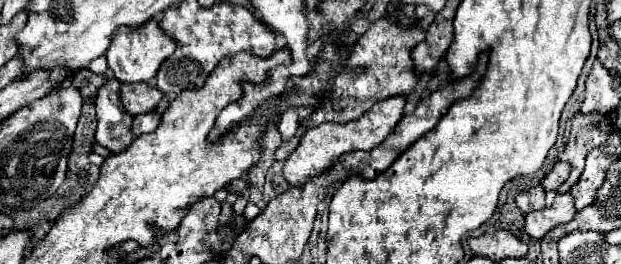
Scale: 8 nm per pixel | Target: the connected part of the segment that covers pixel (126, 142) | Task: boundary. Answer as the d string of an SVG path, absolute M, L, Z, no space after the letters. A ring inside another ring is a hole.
M116 78L104 82L104 86L98 90L94 106L98 118L96 140L112 154L124 152L124 148L128 148L134 140L130 132L134 116L124 112L120 104L120 82Z

